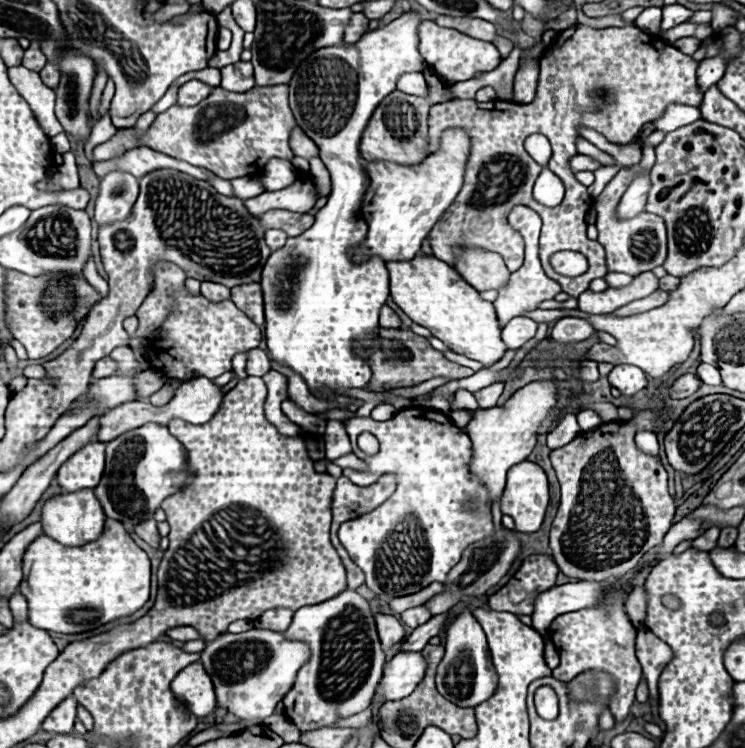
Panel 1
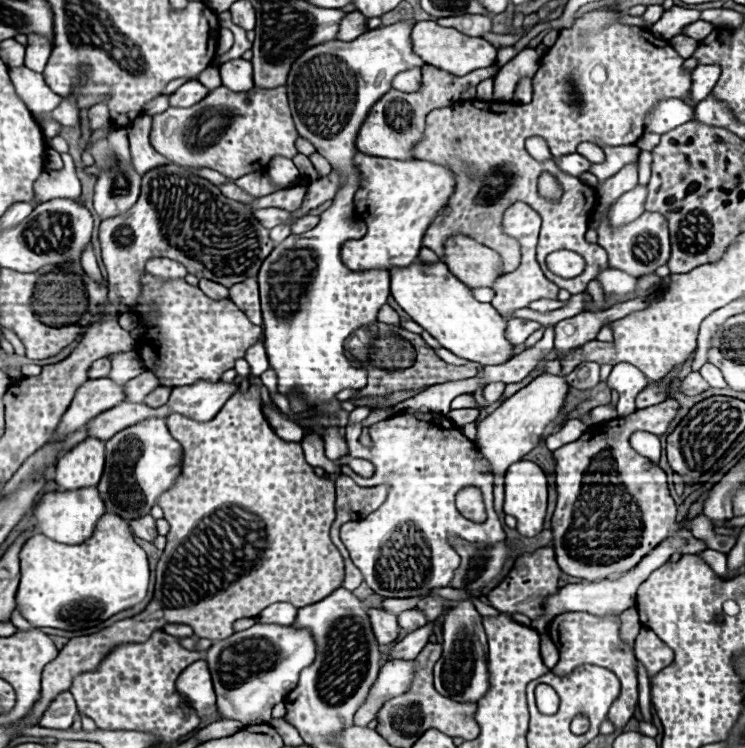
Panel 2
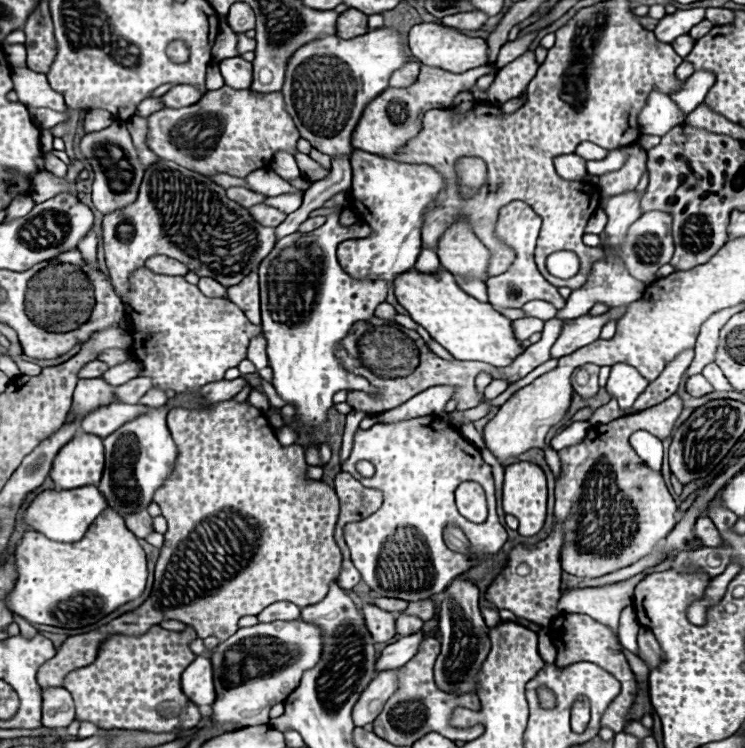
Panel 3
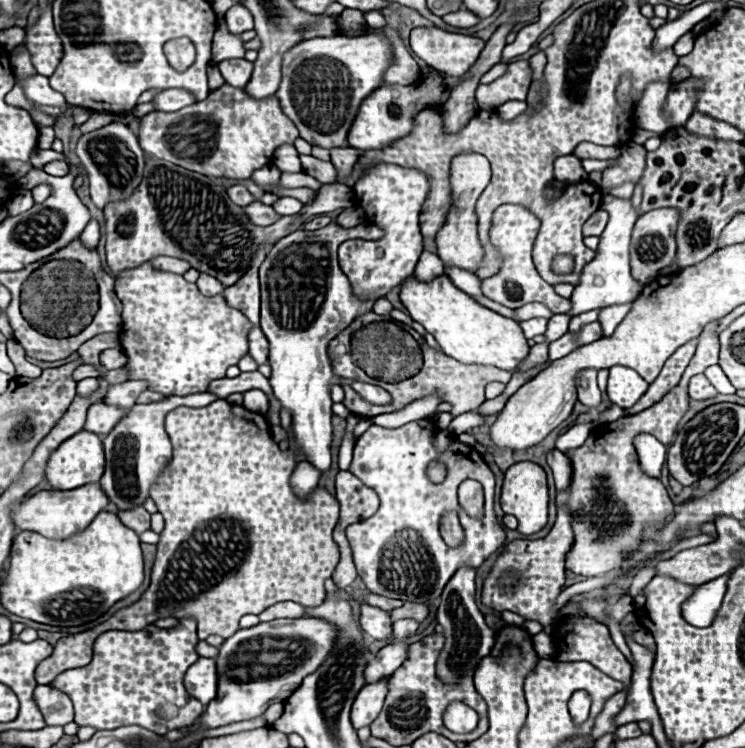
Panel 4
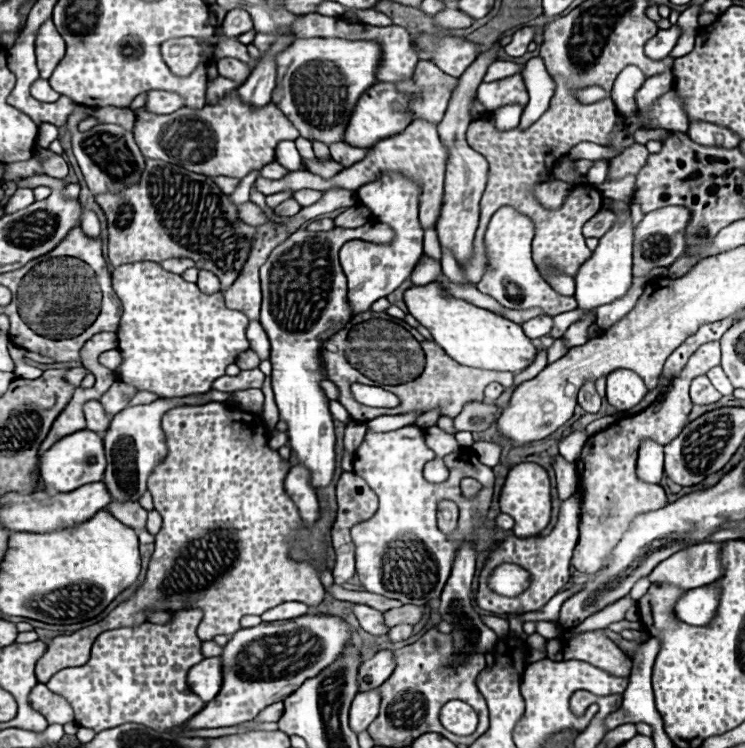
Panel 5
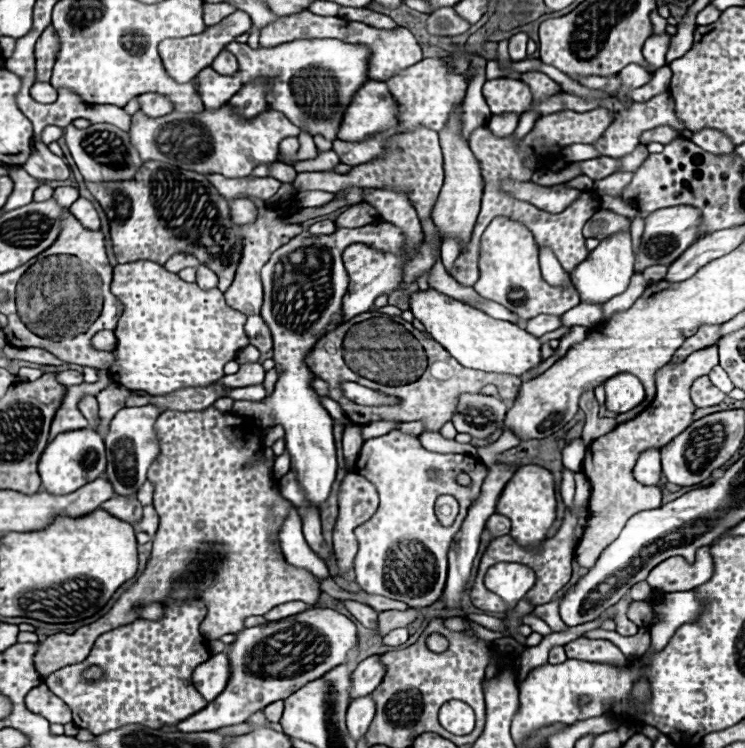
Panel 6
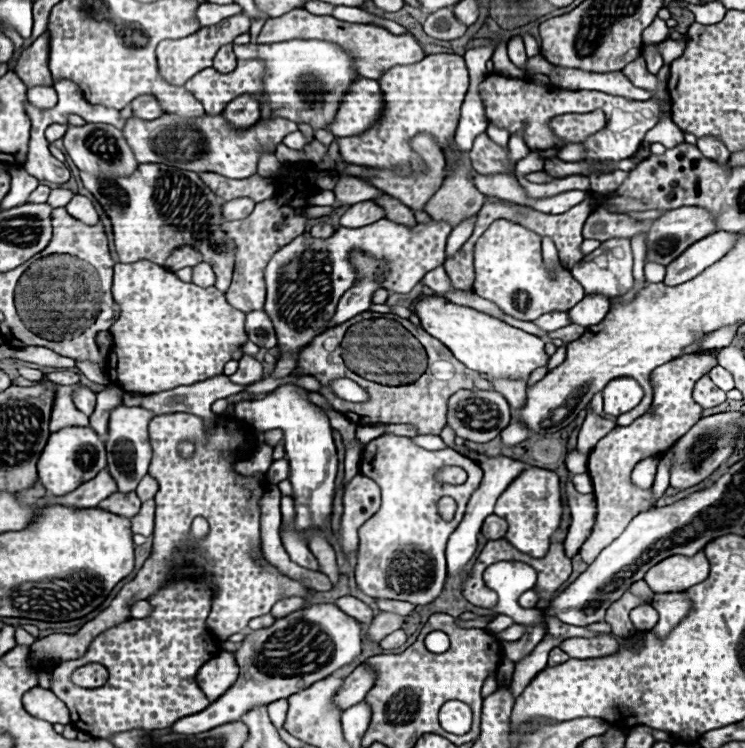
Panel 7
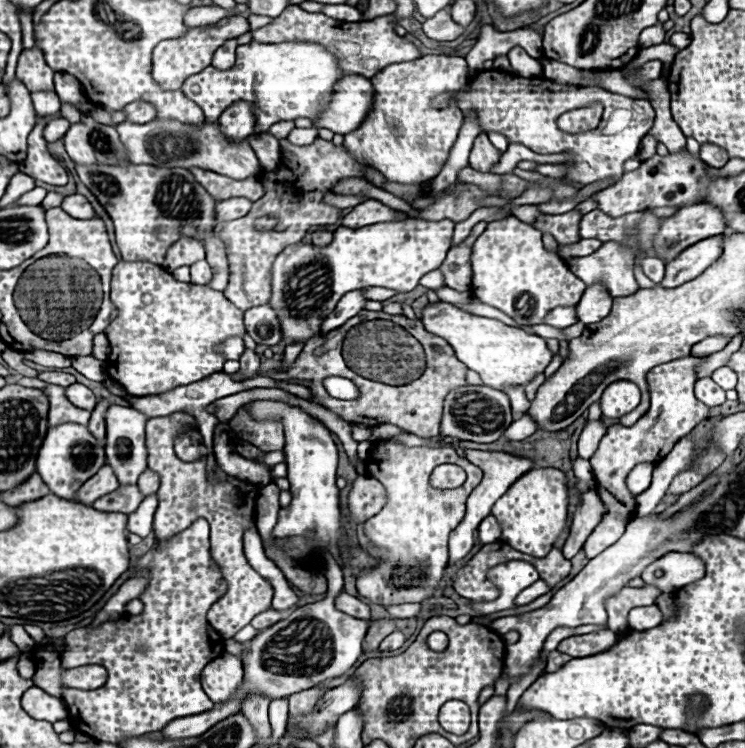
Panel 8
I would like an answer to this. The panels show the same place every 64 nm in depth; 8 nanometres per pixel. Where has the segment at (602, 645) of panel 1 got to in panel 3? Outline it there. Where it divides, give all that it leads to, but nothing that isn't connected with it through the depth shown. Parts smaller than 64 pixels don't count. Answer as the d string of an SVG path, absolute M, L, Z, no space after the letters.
M560 614L558 618L554 618L552 626L550 626L550 636L558 648L558 658L556 658L556 666L558 668L566 668L570 664L576 662L592 662L598 664L600 668L604 668L606 672L614 674L616 680L620 680L622 684L622 692L612 700L612 704L608 706L608 710L602 716L602 726L612 728L614 732L622 732L626 726L626 716L636 700L636 676L630 670L630 664L626 660L626 656L622 654L622 646L618 644L612 628L592 620L590 616L582 616L582 614Z

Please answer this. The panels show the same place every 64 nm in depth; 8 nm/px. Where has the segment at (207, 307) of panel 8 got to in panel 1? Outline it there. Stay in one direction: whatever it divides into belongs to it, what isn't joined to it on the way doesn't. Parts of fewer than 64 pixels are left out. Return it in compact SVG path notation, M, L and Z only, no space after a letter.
M186 288L178 292L176 298L178 298L178 308L162 324L162 338L152 340L148 346L148 358L152 362L152 368L164 372L168 378L178 378L180 382L188 382L192 378L206 376L212 380L232 370L234 354L258 348L262 340L260 328L230 300L214 304L202 298L200 294L190 296Z

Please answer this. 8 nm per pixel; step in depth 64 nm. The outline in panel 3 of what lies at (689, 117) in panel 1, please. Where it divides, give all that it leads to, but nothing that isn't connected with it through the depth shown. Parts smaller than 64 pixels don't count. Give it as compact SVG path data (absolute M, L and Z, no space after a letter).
M652 92L648 104L642 108L644 118L652 118L652 126L642 126L644 134L654 134L654 136L664 136L670 128L686 122L686 114L670 100L668 94L662 92Z

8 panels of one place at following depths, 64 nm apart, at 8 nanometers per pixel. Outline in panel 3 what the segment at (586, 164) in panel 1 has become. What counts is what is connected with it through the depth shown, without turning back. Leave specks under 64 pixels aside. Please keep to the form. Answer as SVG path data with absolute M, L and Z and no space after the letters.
M566 154L554 158L554 166L558 174L566 180L582 180L586 176L586 160L576 158L576 154Z

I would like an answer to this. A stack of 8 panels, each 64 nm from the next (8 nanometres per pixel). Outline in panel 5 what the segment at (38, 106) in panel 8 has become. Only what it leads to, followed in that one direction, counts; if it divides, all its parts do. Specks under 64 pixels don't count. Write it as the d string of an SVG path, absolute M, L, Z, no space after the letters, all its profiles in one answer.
M38 78L38 80L30 86L30 94L32 94L32 98L36 98L38 102L56 102L56 100L60 98L60 94L50 88L48 80L42 80L42 78Z

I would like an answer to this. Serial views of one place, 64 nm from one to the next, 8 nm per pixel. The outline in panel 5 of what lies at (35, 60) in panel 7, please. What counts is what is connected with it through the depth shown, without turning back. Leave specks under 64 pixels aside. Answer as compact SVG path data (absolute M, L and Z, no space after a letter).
M46 20L40 26L36 34L36 42L34 42L34 52L36 52L36 64L40 70L40 78L48 78L64 56L64 40L56 32L52 20Z

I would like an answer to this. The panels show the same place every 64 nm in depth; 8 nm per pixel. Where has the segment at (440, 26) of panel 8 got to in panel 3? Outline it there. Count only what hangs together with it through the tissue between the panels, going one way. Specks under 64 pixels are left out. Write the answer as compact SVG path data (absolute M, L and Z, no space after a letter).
M464 12L462 16L446 16L442 20L442 24L450 26L450 28L458 28L458 30L476 32L486 24L486 20L488 20L488 16L484 12Z

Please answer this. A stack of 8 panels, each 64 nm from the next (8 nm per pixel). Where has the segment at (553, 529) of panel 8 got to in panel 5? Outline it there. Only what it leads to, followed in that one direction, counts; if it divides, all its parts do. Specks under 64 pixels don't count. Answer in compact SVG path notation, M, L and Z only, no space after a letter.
M534 462L512 466L500 494L500 510L516 520L514 534L518 538L530 538L542 532L550 522L550 480L546 470Z

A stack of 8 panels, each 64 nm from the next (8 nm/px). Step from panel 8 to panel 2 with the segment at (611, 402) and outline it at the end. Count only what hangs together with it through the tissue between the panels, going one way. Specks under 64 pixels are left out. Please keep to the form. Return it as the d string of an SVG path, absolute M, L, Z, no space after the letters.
M616 364L608 376L608 386L620 394L616 410L618 416L624 418L636 411L634 398L648 386L648 380L638 368L630 364Z

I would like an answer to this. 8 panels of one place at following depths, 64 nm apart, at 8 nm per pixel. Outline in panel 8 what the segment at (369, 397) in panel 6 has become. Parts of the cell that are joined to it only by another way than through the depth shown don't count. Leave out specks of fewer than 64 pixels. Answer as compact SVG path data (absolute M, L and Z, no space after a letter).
M330 376L324 380L324 386L332 398L338 398L338 400L356 400L358 398L358 388L348 378Z

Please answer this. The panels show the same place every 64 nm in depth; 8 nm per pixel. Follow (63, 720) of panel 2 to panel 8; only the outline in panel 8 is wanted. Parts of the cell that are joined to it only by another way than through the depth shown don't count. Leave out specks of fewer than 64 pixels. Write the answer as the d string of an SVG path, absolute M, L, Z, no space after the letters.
M32 686L24 692L22 708L36 720L58 722L58 720L68 718L68 712L66 712L64 704L56 696L50 696L48 692L44 692L38 686Z

